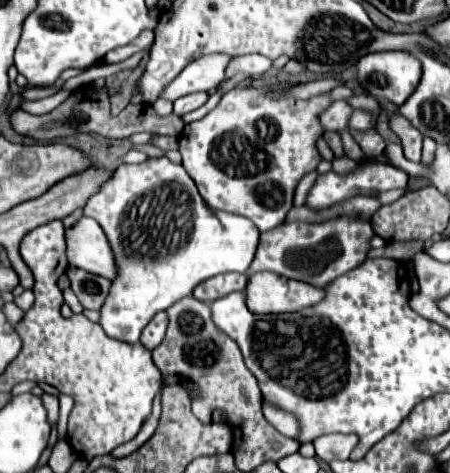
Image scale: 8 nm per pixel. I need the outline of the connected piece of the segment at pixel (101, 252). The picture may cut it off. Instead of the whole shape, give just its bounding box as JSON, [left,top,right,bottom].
[65,215,117,279]

